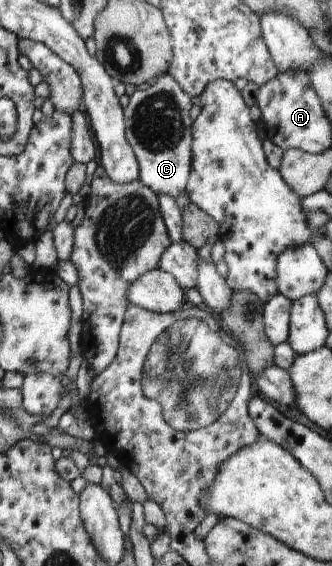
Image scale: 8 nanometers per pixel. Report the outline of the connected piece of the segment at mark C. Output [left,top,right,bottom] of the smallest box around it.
[124,74,193,199]

